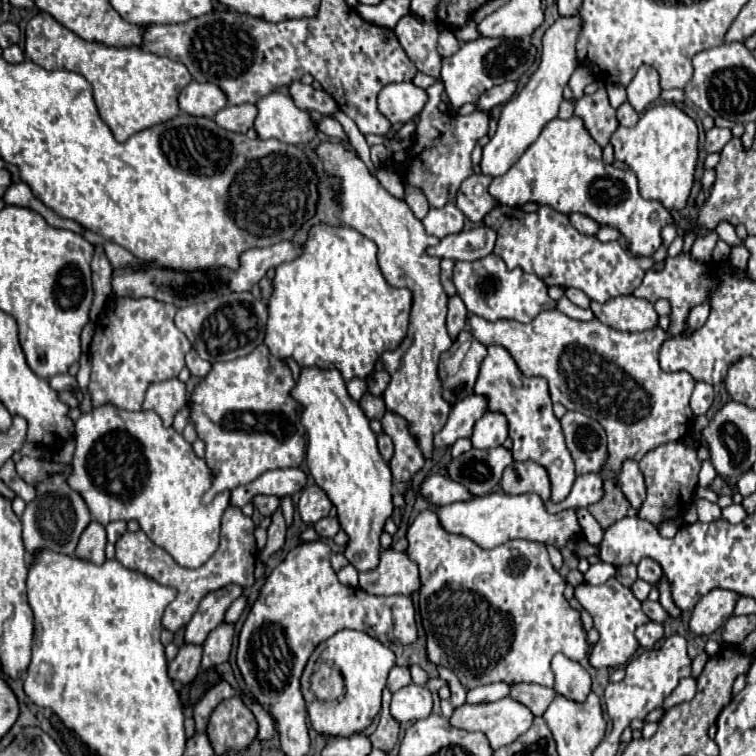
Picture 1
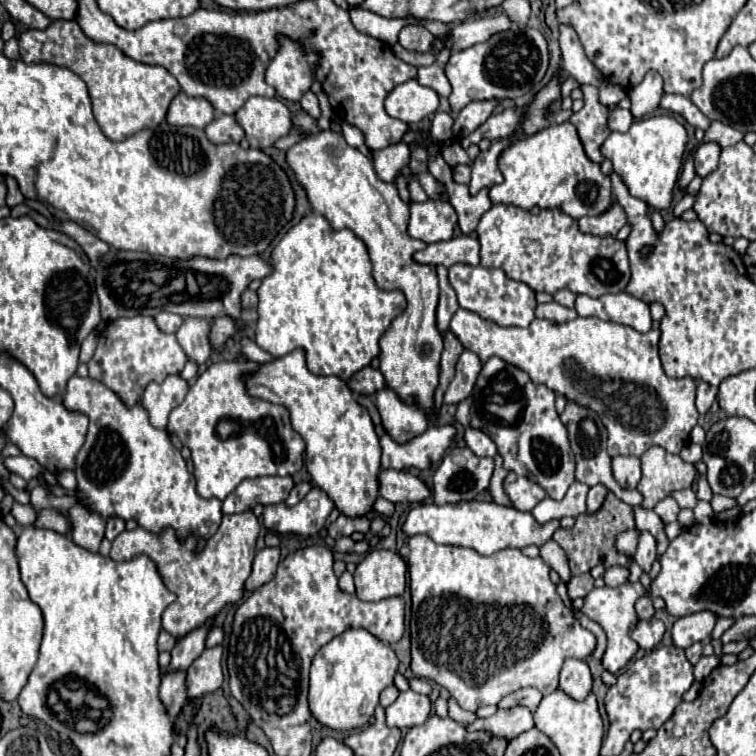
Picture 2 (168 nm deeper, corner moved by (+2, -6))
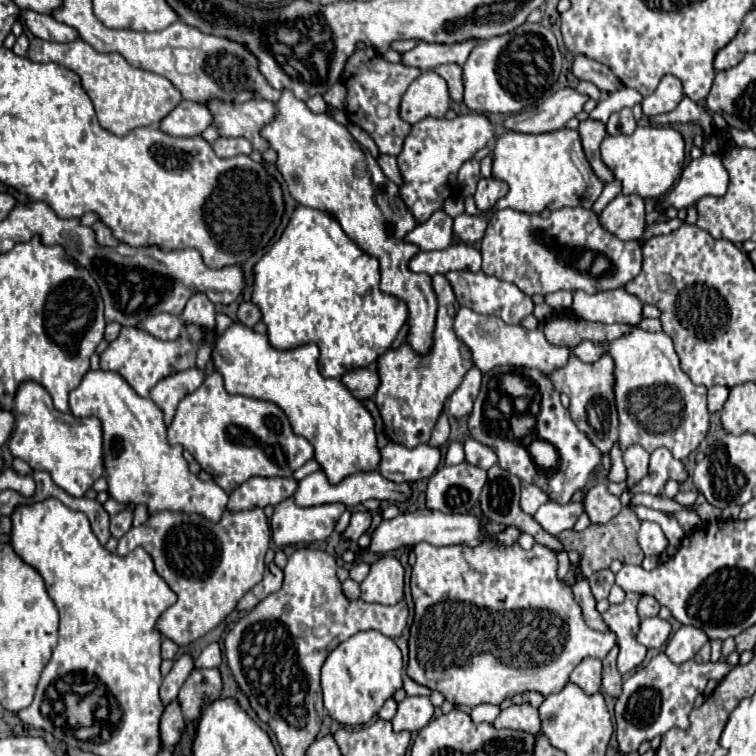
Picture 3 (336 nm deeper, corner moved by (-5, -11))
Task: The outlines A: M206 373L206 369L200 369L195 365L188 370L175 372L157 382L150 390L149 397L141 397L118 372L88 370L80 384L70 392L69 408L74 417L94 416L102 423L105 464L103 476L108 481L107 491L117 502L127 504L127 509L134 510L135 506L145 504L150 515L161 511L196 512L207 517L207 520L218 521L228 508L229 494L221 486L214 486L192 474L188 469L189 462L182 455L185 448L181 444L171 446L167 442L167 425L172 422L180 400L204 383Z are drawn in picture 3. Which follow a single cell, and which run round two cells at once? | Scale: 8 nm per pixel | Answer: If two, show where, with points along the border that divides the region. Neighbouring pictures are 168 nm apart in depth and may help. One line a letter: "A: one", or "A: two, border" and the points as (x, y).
A: two, border (149, 396), (162, 412), (162, 418), (166, 425)

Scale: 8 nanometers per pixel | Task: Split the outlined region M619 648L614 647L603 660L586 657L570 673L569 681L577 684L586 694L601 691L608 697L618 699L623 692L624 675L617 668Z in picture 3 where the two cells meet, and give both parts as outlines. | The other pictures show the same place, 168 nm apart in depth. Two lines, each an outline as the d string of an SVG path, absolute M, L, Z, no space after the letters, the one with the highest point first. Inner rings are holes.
M614 647L603 659L601 692L608 697L618 699L623 692L624 675L617 668L619 648Z
M586 657L570 673L569 681L577 684L586 694L601 691L603 660Z

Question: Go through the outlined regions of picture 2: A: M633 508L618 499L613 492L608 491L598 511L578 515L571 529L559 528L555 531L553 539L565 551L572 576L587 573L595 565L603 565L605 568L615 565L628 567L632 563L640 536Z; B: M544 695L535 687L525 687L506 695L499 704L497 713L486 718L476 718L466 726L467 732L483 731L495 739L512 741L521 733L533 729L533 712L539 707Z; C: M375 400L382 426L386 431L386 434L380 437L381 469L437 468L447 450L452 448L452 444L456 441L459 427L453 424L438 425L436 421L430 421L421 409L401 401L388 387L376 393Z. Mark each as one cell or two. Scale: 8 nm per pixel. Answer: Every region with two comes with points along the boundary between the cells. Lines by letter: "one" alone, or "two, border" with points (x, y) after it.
A: two, border (635, 528), (623, 530), (614, 539), (613, 543), (614, 548), (619, 553), (631, 558)
B: two, border (498, 709), (521, 705), (526, 706), (532, 712)
C: two, border (431, 421), (423, 432), (402, 444), (386, 434)

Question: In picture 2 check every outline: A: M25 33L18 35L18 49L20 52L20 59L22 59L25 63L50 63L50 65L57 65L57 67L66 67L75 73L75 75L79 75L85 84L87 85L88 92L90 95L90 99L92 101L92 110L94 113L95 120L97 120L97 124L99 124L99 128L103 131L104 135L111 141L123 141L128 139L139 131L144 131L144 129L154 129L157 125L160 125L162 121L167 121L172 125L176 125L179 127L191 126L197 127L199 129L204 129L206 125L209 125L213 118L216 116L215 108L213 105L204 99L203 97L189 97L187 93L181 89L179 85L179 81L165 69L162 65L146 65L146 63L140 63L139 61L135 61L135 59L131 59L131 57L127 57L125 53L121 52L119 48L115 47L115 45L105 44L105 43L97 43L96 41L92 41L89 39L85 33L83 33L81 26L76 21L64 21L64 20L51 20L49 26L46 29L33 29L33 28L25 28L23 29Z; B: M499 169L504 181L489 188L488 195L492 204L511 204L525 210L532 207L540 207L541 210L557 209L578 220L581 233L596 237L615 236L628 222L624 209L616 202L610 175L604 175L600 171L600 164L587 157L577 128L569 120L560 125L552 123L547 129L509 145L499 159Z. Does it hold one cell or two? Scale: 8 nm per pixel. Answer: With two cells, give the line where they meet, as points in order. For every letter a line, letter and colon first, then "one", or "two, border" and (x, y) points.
A: two, border (181, 89), (168, 105), (166, 120)
B: two, border (616, 202), (609, 210), (603, 213), (580, 216), (577, 219)

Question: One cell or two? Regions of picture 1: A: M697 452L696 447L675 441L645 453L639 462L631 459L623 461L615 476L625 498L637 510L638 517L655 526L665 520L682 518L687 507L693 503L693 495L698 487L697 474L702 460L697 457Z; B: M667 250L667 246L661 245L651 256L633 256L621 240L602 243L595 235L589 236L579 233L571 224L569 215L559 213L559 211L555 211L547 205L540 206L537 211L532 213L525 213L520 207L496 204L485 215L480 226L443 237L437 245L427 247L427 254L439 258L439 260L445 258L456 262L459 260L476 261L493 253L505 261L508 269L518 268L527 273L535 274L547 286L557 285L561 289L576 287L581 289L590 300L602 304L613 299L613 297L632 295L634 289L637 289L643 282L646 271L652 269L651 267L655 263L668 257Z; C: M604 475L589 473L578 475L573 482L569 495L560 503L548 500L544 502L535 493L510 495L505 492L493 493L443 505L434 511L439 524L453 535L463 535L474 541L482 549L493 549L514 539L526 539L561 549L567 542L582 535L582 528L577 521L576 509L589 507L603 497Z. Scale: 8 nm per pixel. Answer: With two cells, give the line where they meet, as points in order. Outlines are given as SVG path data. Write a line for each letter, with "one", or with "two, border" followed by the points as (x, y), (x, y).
A: two, border (638, 462), (639, 470), (643, 475), (645, 493), (644, 499), (637, 511)
B: two, border (482, 224), (484, 223), (491, 228), (496, 235), (492, 252)
C: two, border (544, 502), (544, 507), (551, 513), (558, 512), (564, 508), (576, 508)

